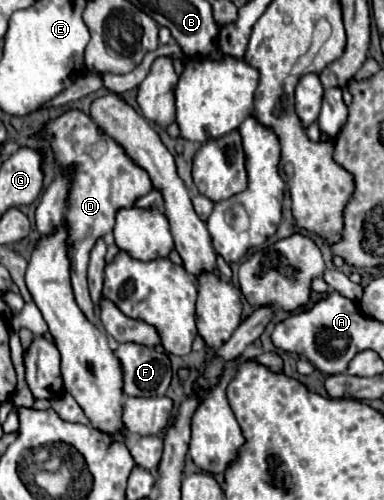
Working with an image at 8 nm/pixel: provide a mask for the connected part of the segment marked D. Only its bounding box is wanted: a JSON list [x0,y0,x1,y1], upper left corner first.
[45,110,153,324]

